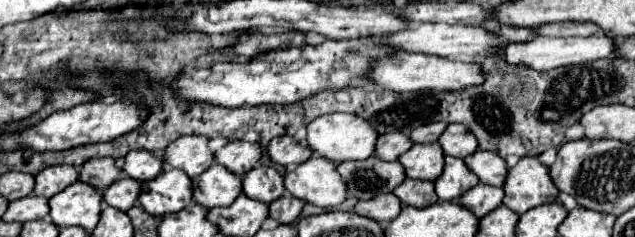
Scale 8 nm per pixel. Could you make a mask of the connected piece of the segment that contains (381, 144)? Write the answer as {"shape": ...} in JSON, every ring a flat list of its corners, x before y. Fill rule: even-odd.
{"shape":[[388,133,380,135,380,141,376,143,376,157,384,161,398,161,402,153,406,153,414,143,408,141,408,135,404,133]]}

